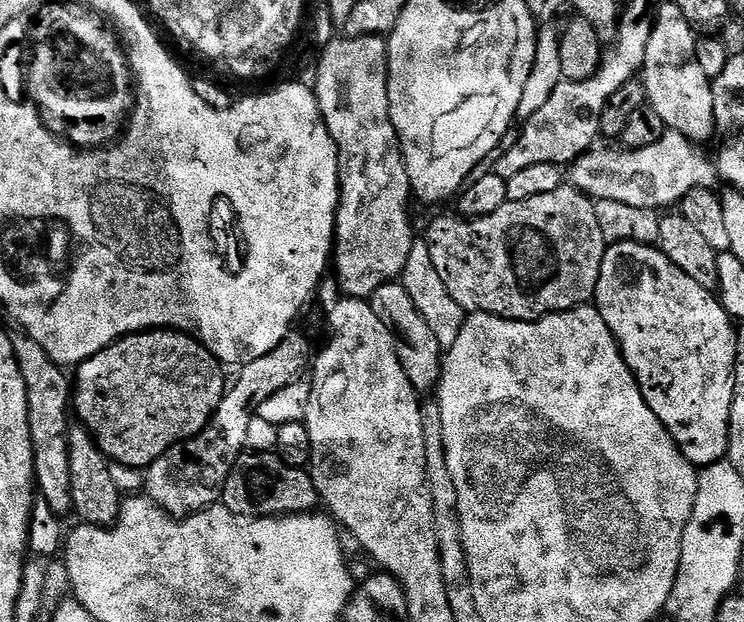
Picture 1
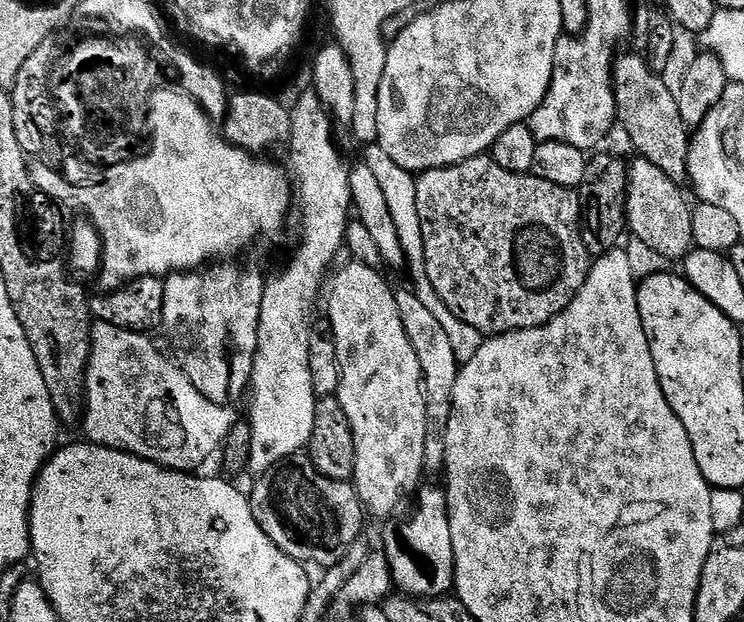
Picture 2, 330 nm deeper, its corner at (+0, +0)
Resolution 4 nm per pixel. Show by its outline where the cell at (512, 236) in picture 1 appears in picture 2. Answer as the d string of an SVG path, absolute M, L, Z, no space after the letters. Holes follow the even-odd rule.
M488 154L464 160L461 164L448 164L444 168L431 168L429 172L419 173L416 176L416 189L418 218L422 221L424 265L430 286L434 286L438 298L446 302L450 314L458 314L458 318L462 318L466 326L474 326L474 330L483 332L485 337L501 336L503 332L517 332L527 328L541 328L543 324L549 324L559 312L564 312L566 306L570 306L570 302L586 282L590 257L583 245L580 197L573 189L554 186L554 182L546 182L527 172L502 170L502 166L498 166L498 162L494 162Z

